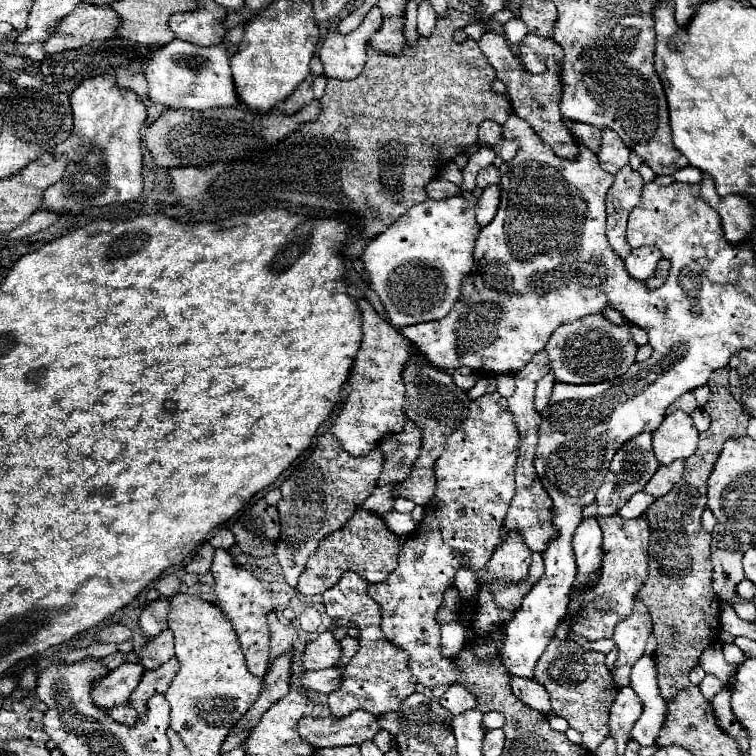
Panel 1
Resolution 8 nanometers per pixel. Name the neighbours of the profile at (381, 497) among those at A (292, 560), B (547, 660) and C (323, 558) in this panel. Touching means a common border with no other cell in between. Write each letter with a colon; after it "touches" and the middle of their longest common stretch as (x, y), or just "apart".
A: touches (368, 496)
B: apart
C: touches (372, 512)

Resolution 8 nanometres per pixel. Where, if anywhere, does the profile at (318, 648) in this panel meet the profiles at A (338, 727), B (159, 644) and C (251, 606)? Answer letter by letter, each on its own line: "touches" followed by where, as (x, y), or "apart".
A: apart
B: apart
C: apart

